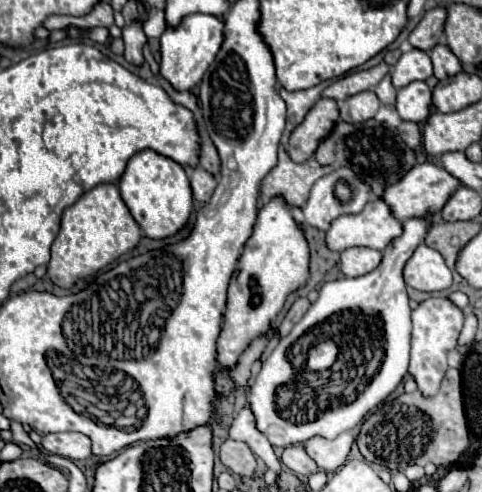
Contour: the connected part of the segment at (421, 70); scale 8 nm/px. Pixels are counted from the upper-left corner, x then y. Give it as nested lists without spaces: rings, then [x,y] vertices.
[[[411,49],[401,55],[401,59],[393,69],[393,87],[401,89],[413,81],[425,81],[431,75],[433,75],[433,67],[429,55],[425,51]]]

